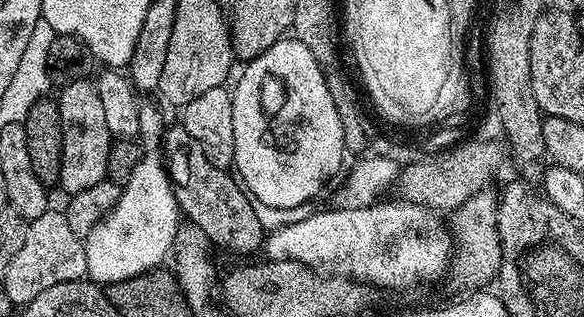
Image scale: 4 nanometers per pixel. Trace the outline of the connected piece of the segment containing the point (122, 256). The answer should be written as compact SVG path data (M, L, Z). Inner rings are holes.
M161 153L154 157L154 198L140 198L136 202L142 202L142 206L132 204L132 198L120 198L113 209L85 235L86 273L91 281L109 286L157 269L165 263L162 262L165 258L167 261L171 257L180 229L180 211ZM138 208L142 208L142 212L132 212Z

